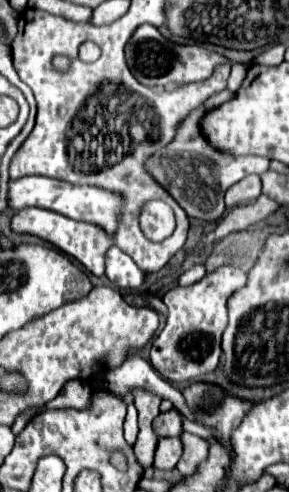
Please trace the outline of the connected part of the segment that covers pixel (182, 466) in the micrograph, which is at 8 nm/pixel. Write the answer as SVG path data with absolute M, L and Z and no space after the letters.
M184 432L180 436L182 446L184 446L184 454L178 462L178 470L182 476L192 476L196 472L198 462L204 462L204 458L208 458L208 448L210 444L206 440L202 440L200 436L194 436L190 432Z

